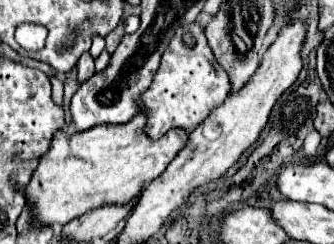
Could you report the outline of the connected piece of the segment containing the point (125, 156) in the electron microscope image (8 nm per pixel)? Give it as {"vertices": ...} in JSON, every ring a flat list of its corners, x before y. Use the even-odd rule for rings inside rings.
{"vertices":[[135,115,125,125,99,125,97,129,89,129,85,133,65,133,57,131,53,135,49,151,41,157,39,169,35,169,31,183,25,187,25,195,33,201,33,207,37,209,37,221,45,221,45,225,65,225,71,219,79,217,81,213,87,213,89,209,101,207,105,203,125,205,133,197,141,193,141,189,153,181,153,177,159,177,169,161,179,153,179,149,185,147,187,135,181,129,171,129,165,133,165,137,153,141,145,137,145,115]]}

